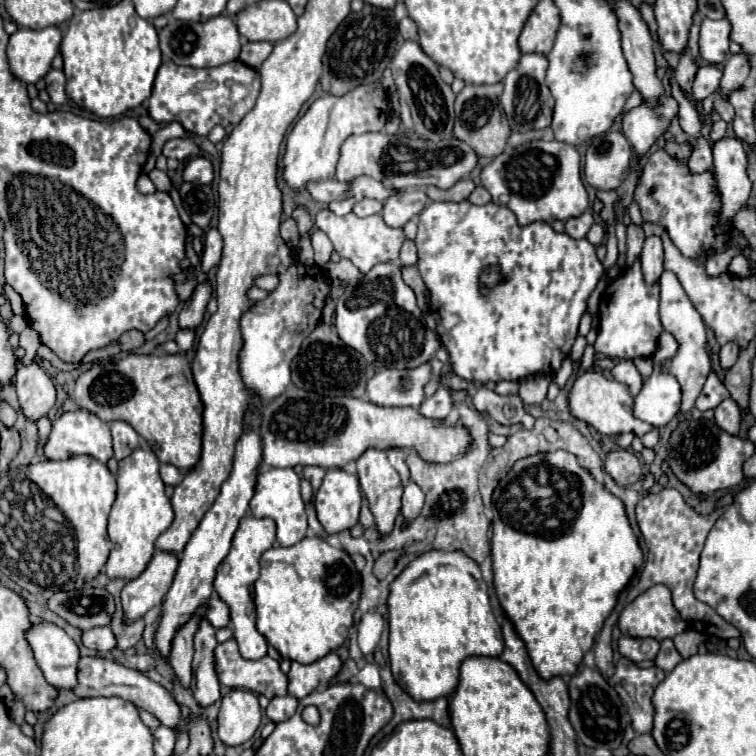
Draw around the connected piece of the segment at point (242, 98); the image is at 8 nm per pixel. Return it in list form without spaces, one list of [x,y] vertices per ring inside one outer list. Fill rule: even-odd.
[[[164,61],[156,73],[154,89],[148,99],[148,113],[156,123],[178,121],[192,135],[208,135],[216,125],[236,125],[254,107],[260,91],[260,75],[242,61],[220,67],[194,69]]]

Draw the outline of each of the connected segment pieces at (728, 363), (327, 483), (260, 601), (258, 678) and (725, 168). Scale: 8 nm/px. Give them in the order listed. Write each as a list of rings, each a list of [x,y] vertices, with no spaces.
[[[726,343],[722,349],[720,349],[720,367],[722,369],[728,369],[736,363],[738,359],[738,347],[734,343]]]
[[[328,469],[326,477],[314,495],[318,521],[328,535],[352,529],[358,523],[362,493],[356,475],[344,469]]]
[[[304,537],[292,547],[270,547],[262,553],[260,577],[254,583],[256,629],[282,657],[298,663],[314,663],[324,655],[336,651],[346,641],[348,629],[354,621],[354,611],[358,609],[360,591],[360,573],[350,555],[342,549],[332,547],[320,537]]]
[[[234,637],[216,645],[214,659],[220,685],[248,689],[258,695],[266,695],[268,699],[282,697],[286,693],[286,675],[280,671],[278,661],[268,655],[258,661],[242,659]]]
[[[724,137],[712,145],[712,153],[714,153],[714,167],[722,193],[720,219],[724,223],[730,223],[750,195],[750,179],[746,173],[746,163],[748,163],[746,151],[740,139]]]

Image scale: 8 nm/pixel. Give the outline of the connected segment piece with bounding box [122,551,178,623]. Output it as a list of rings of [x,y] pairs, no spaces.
[[[156,551],[152,561],[150,561],[150,565],[146,567],[146,571],[138,579],[126,583],[126,587],[122,589],[122,605],[124,605],[124,613],[126,613],[126,623],[134,623],[136,619],[144,617],[148,609],[152,609],[154,605],[162,603],[168,587],[172,585],[176,567],[178,567],[178,555],[176,553]]]

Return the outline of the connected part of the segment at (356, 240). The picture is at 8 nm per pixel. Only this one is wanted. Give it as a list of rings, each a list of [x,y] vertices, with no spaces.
[[[324,209],[316,215],[316,225],[320,231],[324,231],[328,235],[328,239],[332,241],[332,245],[340,253],[340,257],[350,259],[360,269],[362,275],[366,275],[376,263],[396,261],[400,247],[406,241],[404,231],[388,227],[380,215],[372,215],[372,217],[362,219],[362,217],[356,217],[354,213],[348,213],[344,217],[338,217],[332,211]]]

